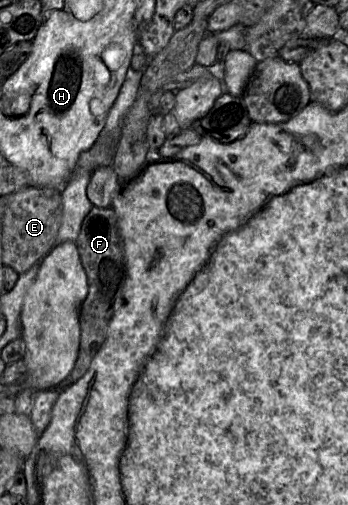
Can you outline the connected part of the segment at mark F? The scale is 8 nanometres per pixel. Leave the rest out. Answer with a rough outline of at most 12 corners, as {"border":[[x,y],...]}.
{"border":[[95,207],[75,241],[88,280],[73,370],[81,378],[104,344],[126,278],[113,208]]}

